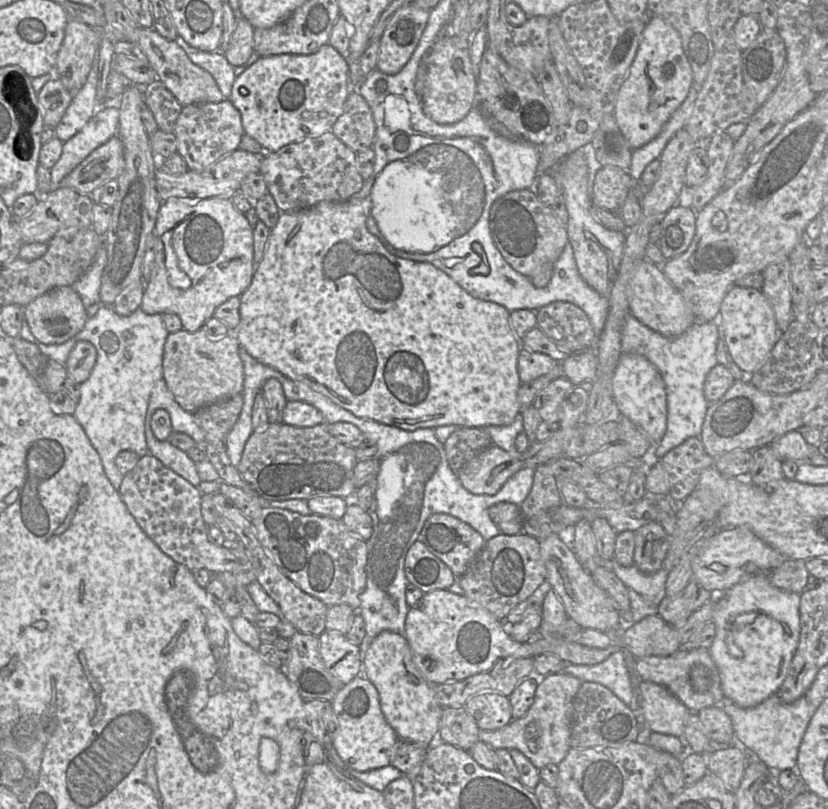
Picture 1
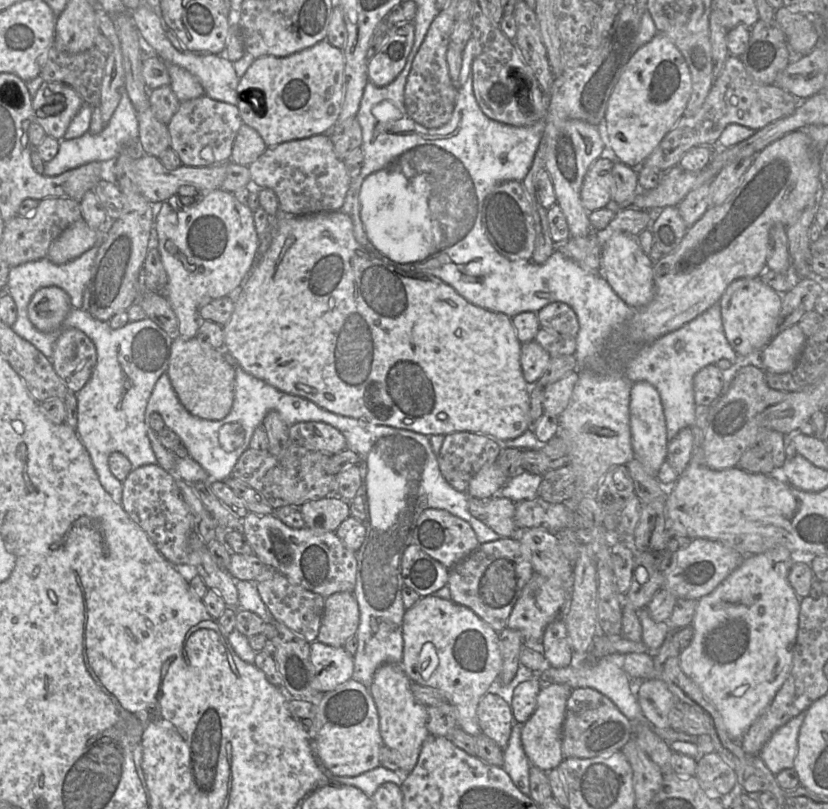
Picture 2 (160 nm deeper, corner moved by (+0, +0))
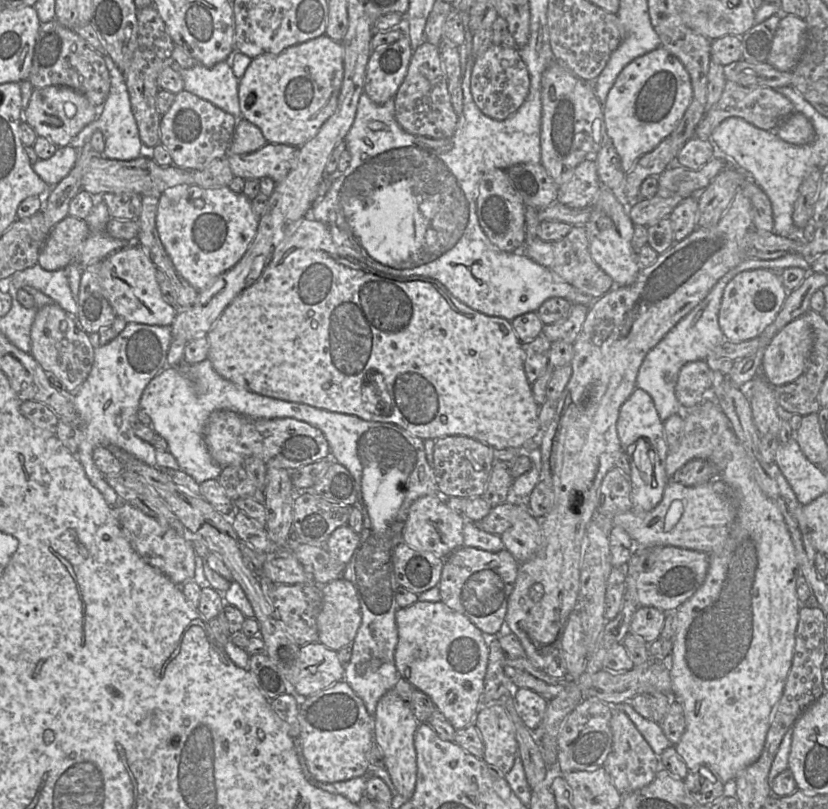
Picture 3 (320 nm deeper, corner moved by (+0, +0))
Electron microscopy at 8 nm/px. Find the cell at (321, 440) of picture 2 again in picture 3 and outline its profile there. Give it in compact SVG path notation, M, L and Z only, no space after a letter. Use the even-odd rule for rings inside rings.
M217 410L208 418L206 447L212 459L222 468L243 465L246 458L260 458L268 467L294 471L330 457L324 434L316 427L294 418L252 419L229 410Z

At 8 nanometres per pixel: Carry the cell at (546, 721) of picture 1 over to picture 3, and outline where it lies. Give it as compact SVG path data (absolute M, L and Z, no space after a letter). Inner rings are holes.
M417 601L395 613L398 642L394 653L402 678L428 695L455 730L473 724L481 707L489 647L487 637L464 615L442 601Z

